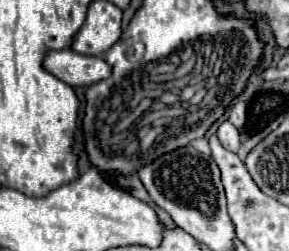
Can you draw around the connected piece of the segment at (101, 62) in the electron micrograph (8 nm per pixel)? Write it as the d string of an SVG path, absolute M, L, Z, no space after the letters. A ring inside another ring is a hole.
M70 48L46 52L42 66L46 72L70 86L90 86L112 74L112 68L104 58L78 54Z

